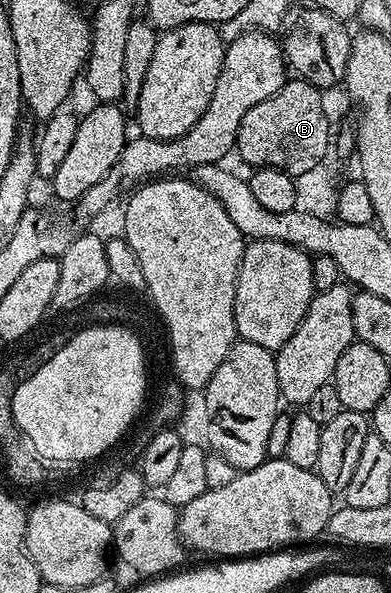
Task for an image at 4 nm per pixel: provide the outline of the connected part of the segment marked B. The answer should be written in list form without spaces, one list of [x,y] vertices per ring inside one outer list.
[[[300,77],[290,78],[267,101],[259,101],[259,105],[251,105],[239,125],[237,134],[236,154],[241,154],[241,159],[245,163],[250,163],[250,168],[274,167],[280,171],[296,177],[306,173],[307,170],[315,166],[318,161],[327,153],[331,144],[331,126],[329,125],[326,114],[323,113],[323,101],[321,100],[322,88],[311,85]]]

